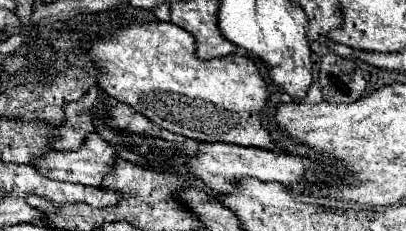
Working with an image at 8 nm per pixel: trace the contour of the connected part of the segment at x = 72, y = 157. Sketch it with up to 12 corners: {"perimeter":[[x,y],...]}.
{"perimeter":[[90,134],[74,152],[50,152],[34,162],[40,174],[102,186],[116,148]]}

